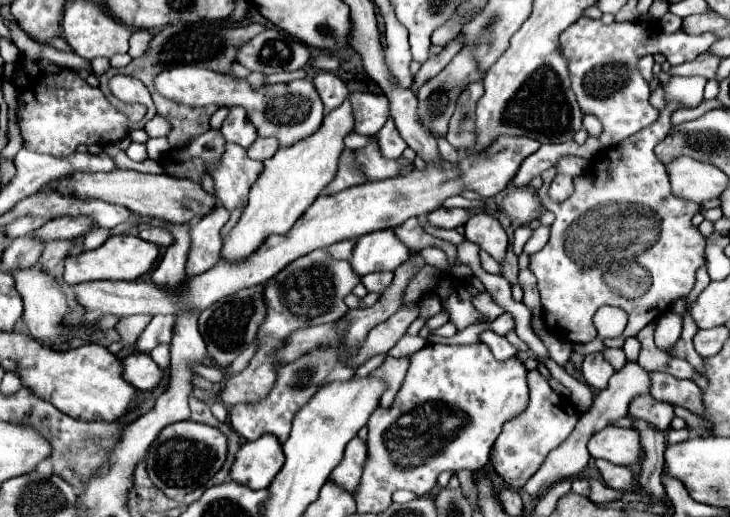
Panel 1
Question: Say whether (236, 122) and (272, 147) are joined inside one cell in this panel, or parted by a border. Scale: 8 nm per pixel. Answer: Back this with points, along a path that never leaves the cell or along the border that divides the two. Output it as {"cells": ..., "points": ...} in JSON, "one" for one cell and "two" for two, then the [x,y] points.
{"cells":"two","points":[[247,149],[252,144],[254,144],[254,142],[259,137]]}

